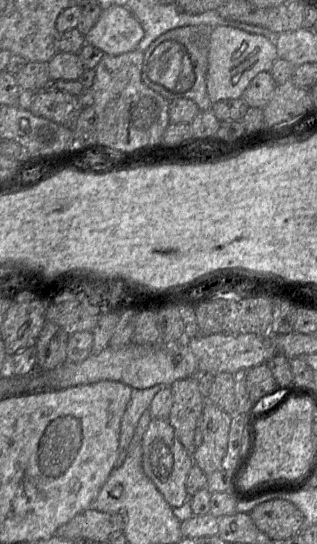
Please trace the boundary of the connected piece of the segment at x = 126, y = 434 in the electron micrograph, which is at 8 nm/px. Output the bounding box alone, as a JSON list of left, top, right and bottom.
[115,386,165,469]

